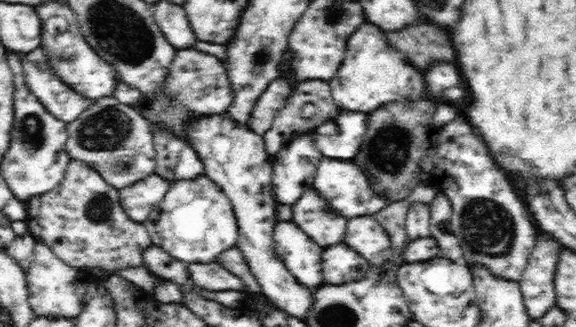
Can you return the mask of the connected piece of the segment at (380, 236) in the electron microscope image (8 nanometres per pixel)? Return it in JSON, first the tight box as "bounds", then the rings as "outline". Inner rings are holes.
{"bounds":[343,217,392,265],"outline":[[[372,217],[348,219],[348,233],[343,244],[354,247],[356,253],[374,265],[382,265],[392,257],[390,239]]]}

